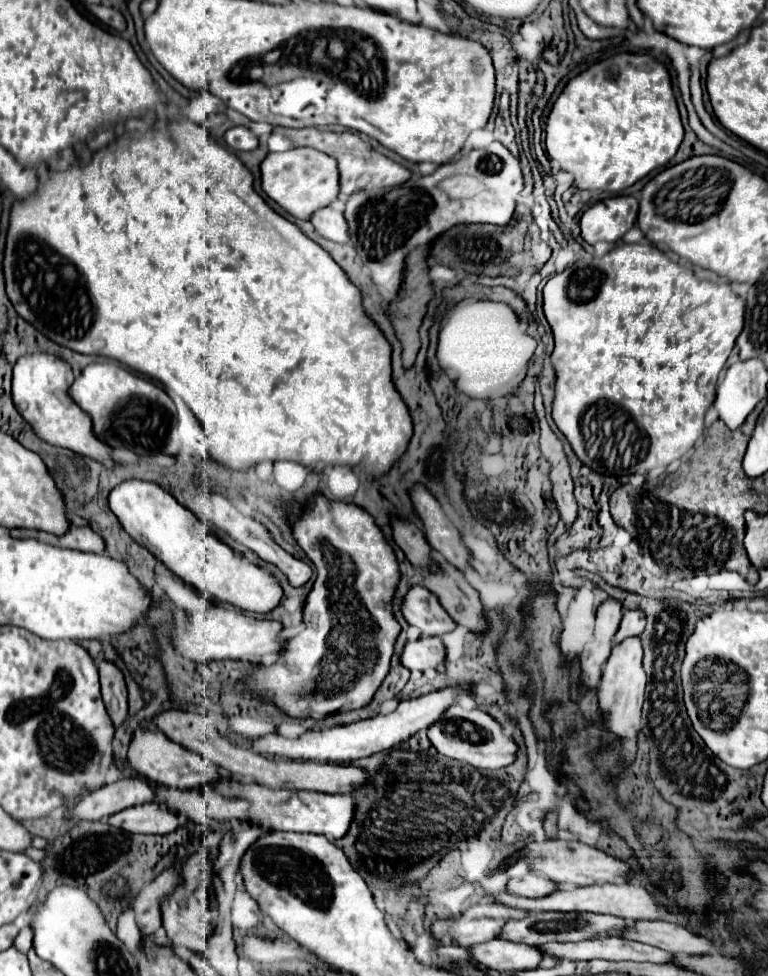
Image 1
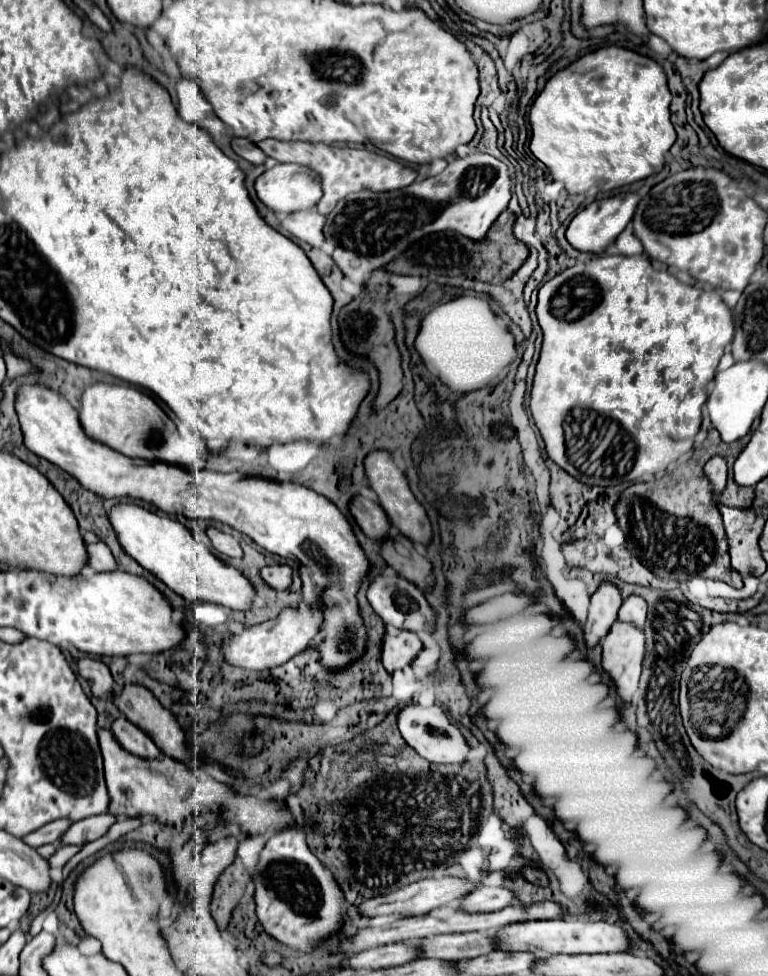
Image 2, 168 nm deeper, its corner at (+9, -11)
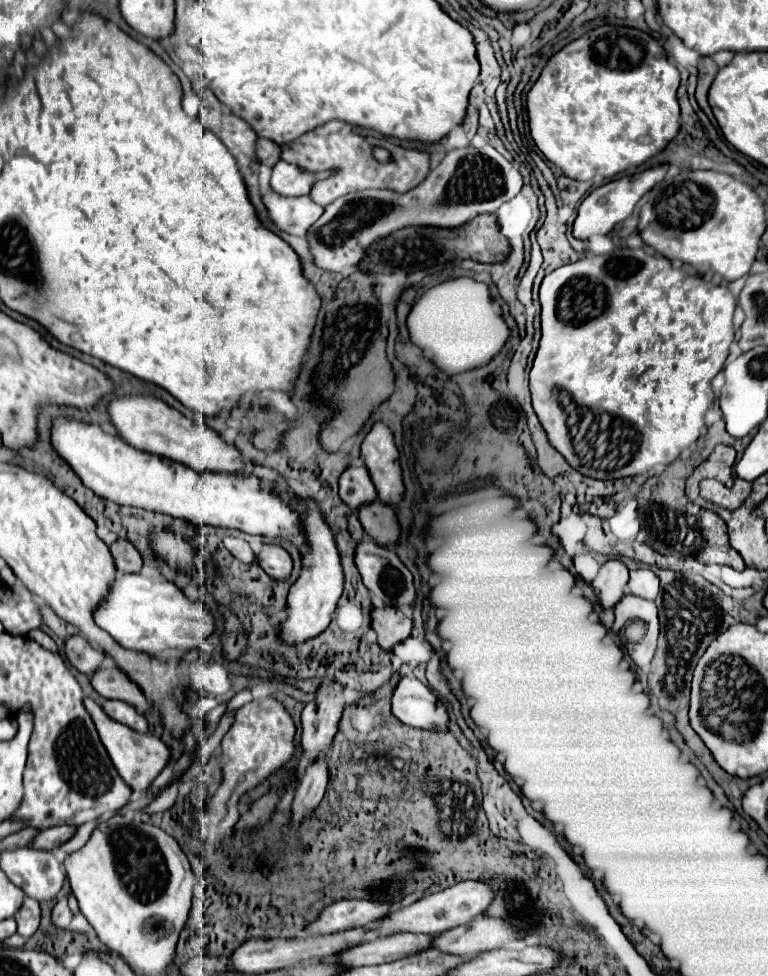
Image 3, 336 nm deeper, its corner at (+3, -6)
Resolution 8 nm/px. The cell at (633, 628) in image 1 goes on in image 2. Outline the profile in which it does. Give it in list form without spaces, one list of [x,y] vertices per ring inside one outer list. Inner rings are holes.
[[[640,597],[624,599],[624,603],[622,603],[620,611],[618,611],[618,621],[642,627],[644,621],[646,621],[646,603]]]

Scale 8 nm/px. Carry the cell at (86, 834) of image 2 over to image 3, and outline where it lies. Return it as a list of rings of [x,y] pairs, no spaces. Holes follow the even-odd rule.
[[[54,826],[54,828],[38,830],[38,834],[34,836],[34,840],[30,842],[30,848],[52,850],[52,848],[64,844],[68,838],[72,838],[74,830],[76,830],[74,826]]]

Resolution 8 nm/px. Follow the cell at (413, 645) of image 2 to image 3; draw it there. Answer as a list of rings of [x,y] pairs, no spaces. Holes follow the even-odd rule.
[[[396,606],[372,608],[370,616],[372,616],[372,628],[378,634],[378,644],[384,650],[392,650],[394,644],[410,636],[412,618],[408,618],[400,608]]]

